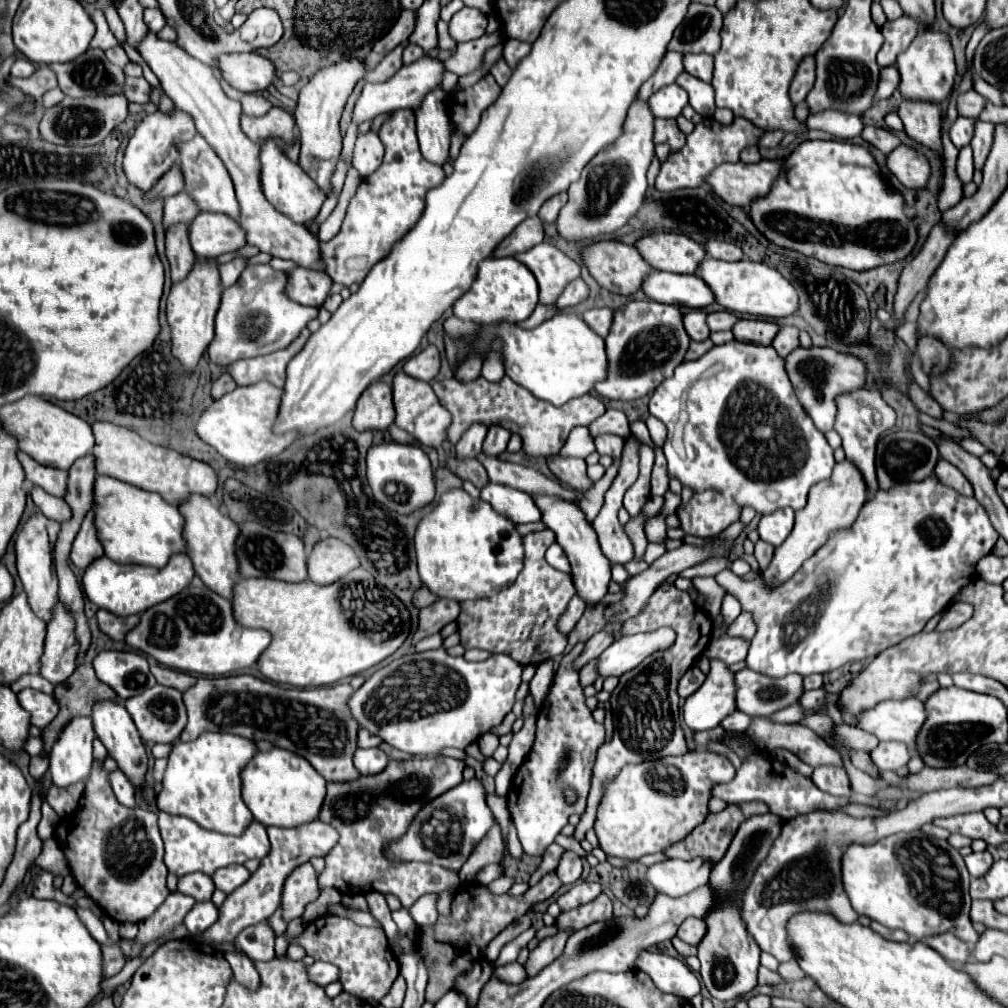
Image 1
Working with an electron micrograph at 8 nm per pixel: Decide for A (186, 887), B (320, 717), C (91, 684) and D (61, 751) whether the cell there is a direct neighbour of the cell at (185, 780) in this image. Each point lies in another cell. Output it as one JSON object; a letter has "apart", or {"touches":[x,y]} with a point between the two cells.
{"A":"apart","B":{"touches":[218,731]},"C":"apart","D":"apart"}

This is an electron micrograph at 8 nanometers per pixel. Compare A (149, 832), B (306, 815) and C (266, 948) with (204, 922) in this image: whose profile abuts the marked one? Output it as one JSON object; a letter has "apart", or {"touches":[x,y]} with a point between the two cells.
{"A":"apart","B":"apart","C":"apart"}

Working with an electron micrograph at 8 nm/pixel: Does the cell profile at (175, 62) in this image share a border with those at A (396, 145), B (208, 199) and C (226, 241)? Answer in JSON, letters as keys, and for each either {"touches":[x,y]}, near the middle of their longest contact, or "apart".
{"A":{"touches":[320,256]},"B":{"touches":[226,169]},"C":{"touches":[243,230]}}

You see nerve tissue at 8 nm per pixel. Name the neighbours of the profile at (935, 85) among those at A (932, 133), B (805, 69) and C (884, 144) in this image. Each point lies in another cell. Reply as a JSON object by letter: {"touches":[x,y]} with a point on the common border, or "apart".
{"A":{"touches":[920,100]},"B":"apart","C":"apart"}

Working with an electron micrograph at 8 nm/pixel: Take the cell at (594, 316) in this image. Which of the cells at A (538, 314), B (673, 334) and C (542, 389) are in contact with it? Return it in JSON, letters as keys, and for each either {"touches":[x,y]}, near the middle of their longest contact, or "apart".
{"A":"apart","B":{"touches":[611,324]},"C":{"touches":[591,327]}}

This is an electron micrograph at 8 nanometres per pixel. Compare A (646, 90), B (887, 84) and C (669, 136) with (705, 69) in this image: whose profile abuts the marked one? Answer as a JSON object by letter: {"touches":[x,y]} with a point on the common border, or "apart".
{"A":{"touches":[683,63]},"B":"apart","C":"apart"}

